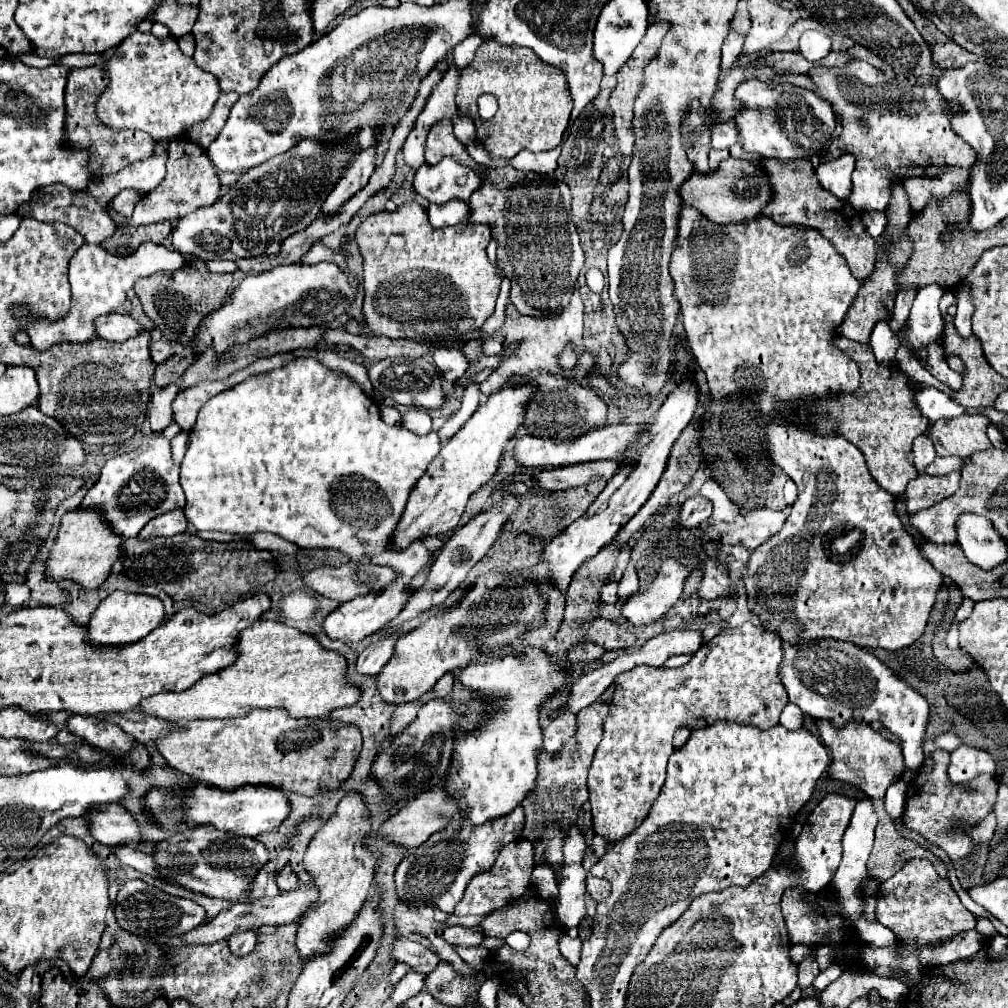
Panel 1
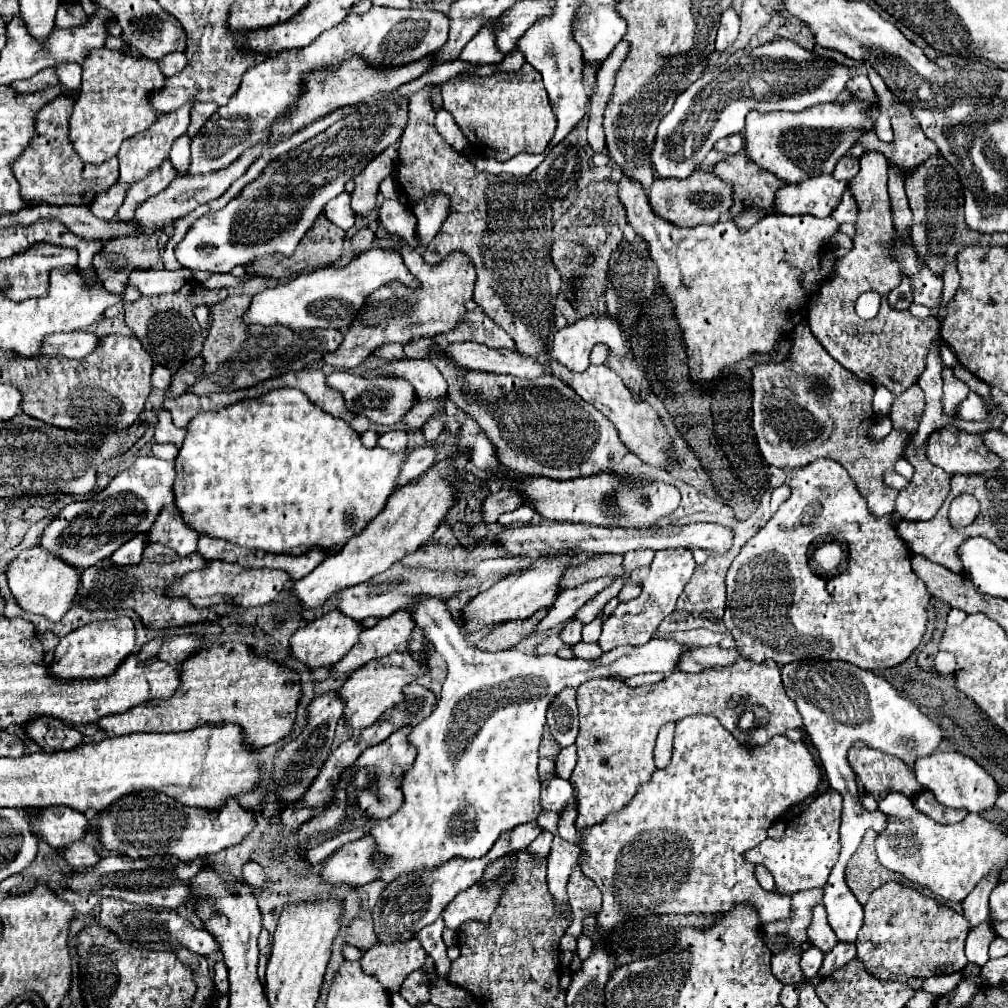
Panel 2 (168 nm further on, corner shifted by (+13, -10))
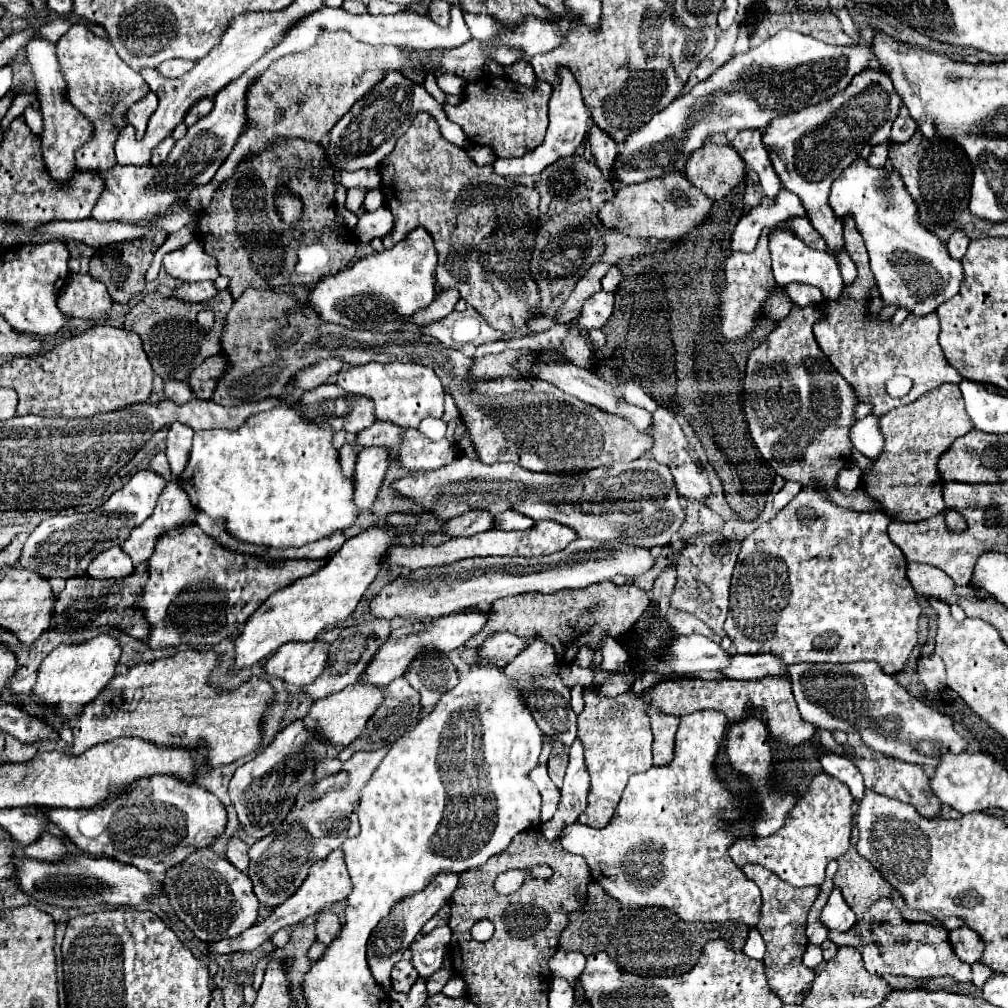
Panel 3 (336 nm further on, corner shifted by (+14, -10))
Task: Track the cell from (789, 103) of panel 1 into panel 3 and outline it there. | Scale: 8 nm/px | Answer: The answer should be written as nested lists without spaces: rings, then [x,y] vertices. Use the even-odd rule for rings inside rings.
[[[865,69],[861,75],[853,77],[853,83],[845,91],[833,95],[833,99],[773,119],[763,135],[763,143],[769,149],[777,149],[771,151],[771,161],[783,187],[801,199],[809,221],[821,233],[827,243],[827,253],[833,257],[845,249],[845,239],[843,221],[833,215],[833,209],[827,203],[831,185],[835,177],[859,157],[865,143],[881,145],[887,141],[899,107],[901,97],[897,95],[889,73]]]

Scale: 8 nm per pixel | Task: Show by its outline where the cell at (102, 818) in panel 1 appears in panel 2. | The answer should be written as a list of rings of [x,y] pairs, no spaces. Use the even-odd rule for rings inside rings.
[[[66,805],[46,807],[42,809],[42,817],[34,823],[34,833],[48,845],[64,849],[70,843],[86,837],[88,819],[84,813]]]

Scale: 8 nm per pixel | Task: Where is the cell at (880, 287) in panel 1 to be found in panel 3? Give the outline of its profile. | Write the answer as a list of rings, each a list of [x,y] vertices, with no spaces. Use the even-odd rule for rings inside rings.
[[[843,219],[845,225],[845,245],[847,253],[853,257],[857,265],[857,281],[843,289],[843,295],[837,301],[825,303],[825,319],[815,325],[815,339],[831,361],[831,365],[843,375],[843,379],[853,387],[859,403],[871,403],[873,415],[881,417],[887,411],[913,403],[917,397],[937,389],[943,383],[961,383],[961,375],[947,363],[941,347],[939,347],[939,319],[935,313],[927,317],[909,315],[901,327],[893,327],[891,321],[877,323],[877,315],[883,309],[881,295],[877,293],[877,285],[873,273],[869,269],[869,257],[863,245],[859,231],[855,229],[853,219]],[[893,375],[907,375],[913,379],[911,395],[903,399],[891,399],[885,391],[885,383]]]

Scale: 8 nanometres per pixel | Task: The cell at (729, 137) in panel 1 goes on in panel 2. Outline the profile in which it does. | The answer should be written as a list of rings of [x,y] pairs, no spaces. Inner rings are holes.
[[[736,133],[736,135],[732,135],[732,137],[726,137],[726,139],[718,141],[718,143],[714,145],[714,149],[716,149],[716,151],[722,151],[722,153],[728,153],[728,155],[738,153],[740,149],[744,151],[744,141],[742,141],[742,135],[740,135],[740,133]]]

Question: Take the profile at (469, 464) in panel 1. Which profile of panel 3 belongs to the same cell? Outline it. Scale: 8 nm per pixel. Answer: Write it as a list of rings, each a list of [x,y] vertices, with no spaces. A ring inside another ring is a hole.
[[[391,513],[387,519],[393,527],[371,527],[347,539],[343,547],[327,561],[327,565],[321,567],[321,571],[309,577],[301,577],[297,579],[297,583],[277,591],[277,595],[271,595],[249,617],[249,623],[245,623],[239,637],[235,639],[233,667],[249,667],[261,659],[267,659],[271,653],[275,653],[281,645],[289,641],[313,641],[323,629],[343,623],[355,611],[365,589],[381,571],[383,553],[393,545],[395,533],[403,531],[405,527],[415,527],[415,515]]]

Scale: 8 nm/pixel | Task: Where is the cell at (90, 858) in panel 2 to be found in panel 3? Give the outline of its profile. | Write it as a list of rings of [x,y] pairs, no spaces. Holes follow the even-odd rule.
[[[43,833],[43,835],[37,839],[37,843],[31,843],[31,845],[27,845],[27,847],[23,849],[23,855],[45,861],[45,859],[55,859],[55,857],[67,855],[67,849],[65,849],[61,837]]]

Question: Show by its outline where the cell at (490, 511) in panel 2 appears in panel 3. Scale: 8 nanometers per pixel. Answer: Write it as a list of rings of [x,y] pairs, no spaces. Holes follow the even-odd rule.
[[[467,511],[465,515],[453,517],[447,523],[443,523],[441,531],[447,537],[471,537],[491,527],[493,527],[493,517],[487,511]]]

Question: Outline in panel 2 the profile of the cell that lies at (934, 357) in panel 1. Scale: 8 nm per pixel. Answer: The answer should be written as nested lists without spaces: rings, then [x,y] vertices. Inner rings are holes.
[[[970,393],[958,407],[956,407],[956,415],[964,421],[984,421],[988,411],[984,407],[984,401],[980,395]]]

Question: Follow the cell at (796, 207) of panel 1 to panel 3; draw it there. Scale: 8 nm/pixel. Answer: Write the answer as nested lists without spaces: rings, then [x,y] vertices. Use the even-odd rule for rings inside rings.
[[[711,141],[693,151],[685,165],[685,177],[713,201],[723,199],[731,189],[735,189],[735,183],[745,179],[745,175],[747,167],[737,151],[729,145],[715,145]]]

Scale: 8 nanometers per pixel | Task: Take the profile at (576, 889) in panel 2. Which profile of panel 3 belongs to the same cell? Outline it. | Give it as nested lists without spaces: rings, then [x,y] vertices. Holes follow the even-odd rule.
[[[557,951],[557,953],[549,959],[551,975],[569,981],[571,987],[575,987],[575,981],[577,981],[577,977],[579,977],[579,973],[583,971],[583,967],[585,967],[585,959],[581,957],[581,953]]]

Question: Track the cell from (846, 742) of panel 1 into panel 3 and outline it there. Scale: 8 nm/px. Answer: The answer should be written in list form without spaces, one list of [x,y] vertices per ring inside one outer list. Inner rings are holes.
[[[879,755],[875,759],[853,759],[853,763],[861,771],[861,775],[865,777],[867,789],[913,805],[921,817],[927,817],[927,819],[939,817],[937,811],[941,811],[941,801],[933,795],[929,777],[925,775],[925,771],[919,765],[903,763],[903,761],[897,761],[897,759],[891,759],[891,757],[883,757],[883,755]]]

